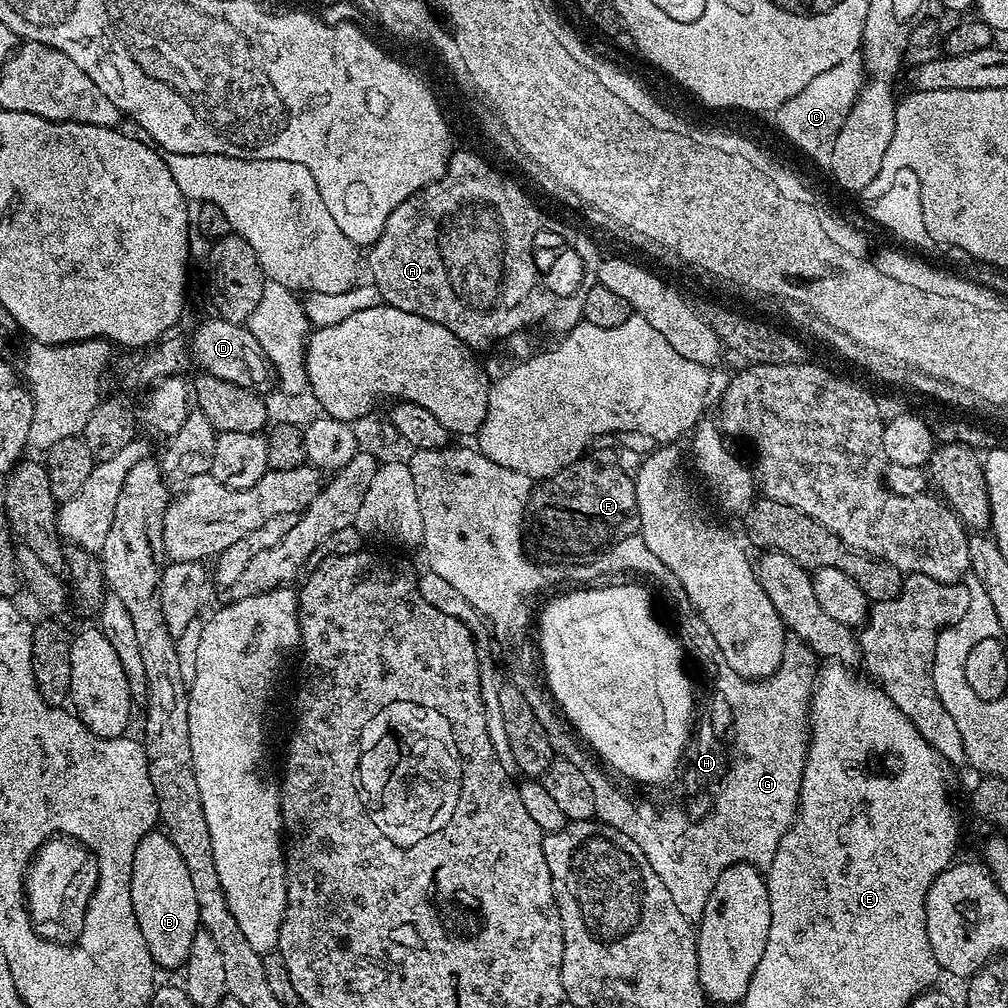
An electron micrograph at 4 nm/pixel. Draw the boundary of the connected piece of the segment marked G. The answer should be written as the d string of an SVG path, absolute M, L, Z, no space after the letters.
M792 638L784 645L778 670L773 676L764 677L764 688L740 688L740 684L730 690L724 688L724 692L730 692L728 700L736 704L736 728L740 728L740 744L748 744L748 748L738 749L734 765L736 772L731 772L732 780L727 780L727 785L723 787L716 812L708 816L699 827L692 828L688 833L688 840L660 842L655 845L656 852L648 852L648 861L650 866L654 866L654 874L662 878L666 890L670 890L670 898L674 898L674 906L678 906L678 911L687 920L696 922L703 916L710 890L714 890L714 882L718 882L722 870L732 864L753 864L756 868L767 870L782 838L796 821L800 806L802 770L810 739L812 690L816 686L817 675L816 653L802 641Z

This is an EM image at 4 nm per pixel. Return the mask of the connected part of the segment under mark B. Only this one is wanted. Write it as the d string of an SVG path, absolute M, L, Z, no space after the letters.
M163 831L147 832L134 850L130 902L134 906L138 930L142 930L142 938L146 938L146 950L150 950L153 965L157 969L183 969L190 954L190 942L194 942L194 934L201 931L198 897L194 895L182 854L178 854L174 842L170 842Z

